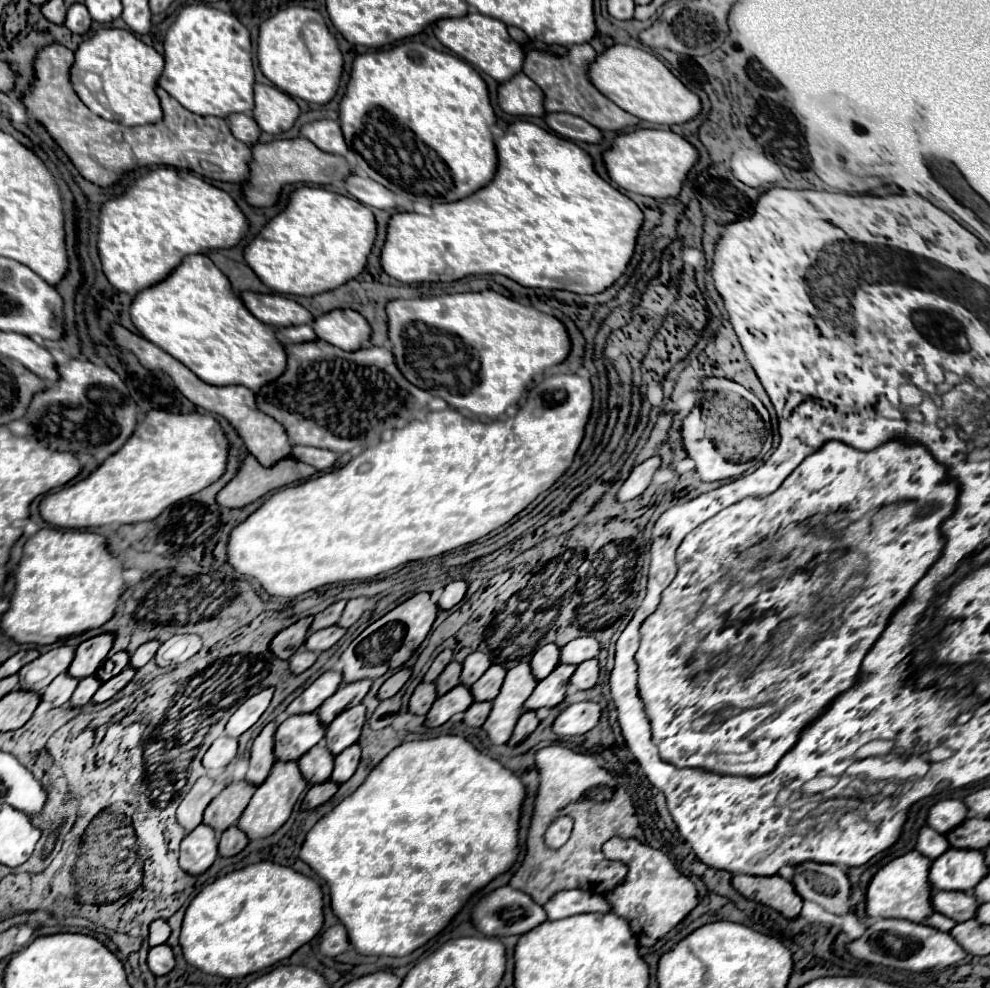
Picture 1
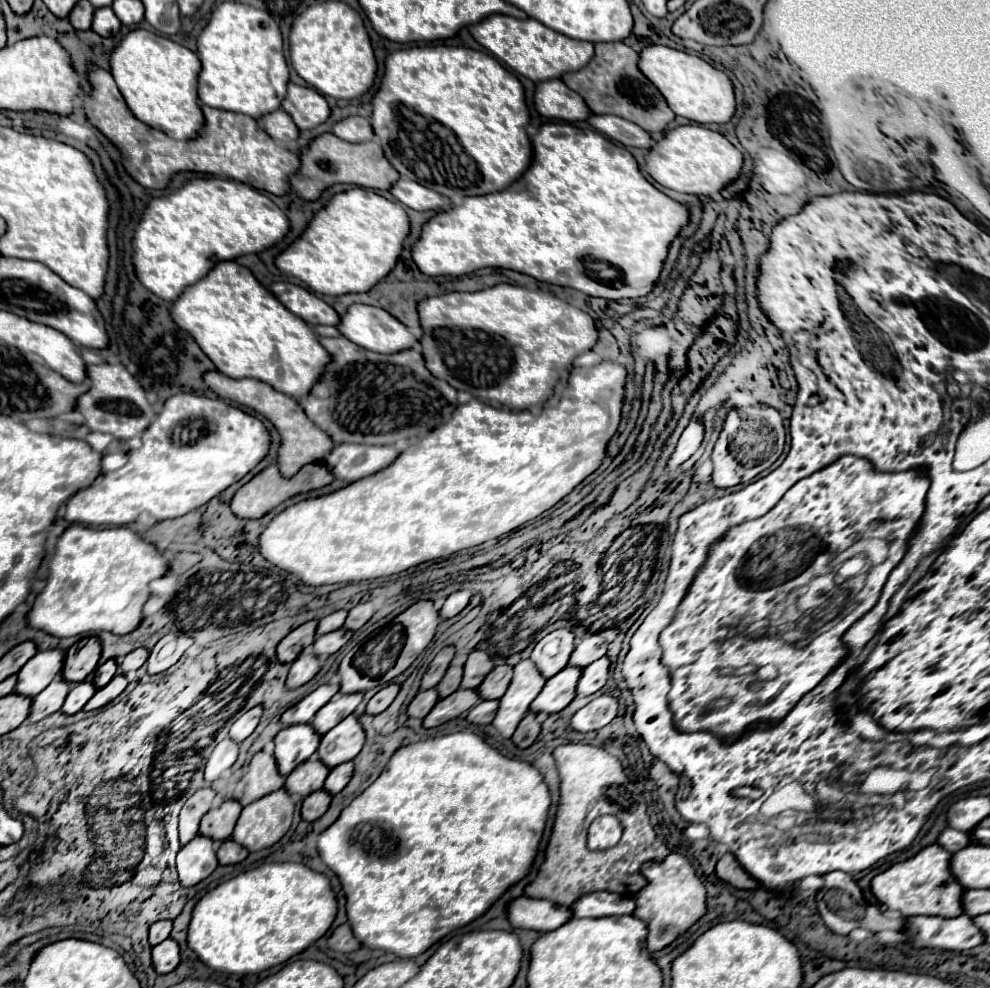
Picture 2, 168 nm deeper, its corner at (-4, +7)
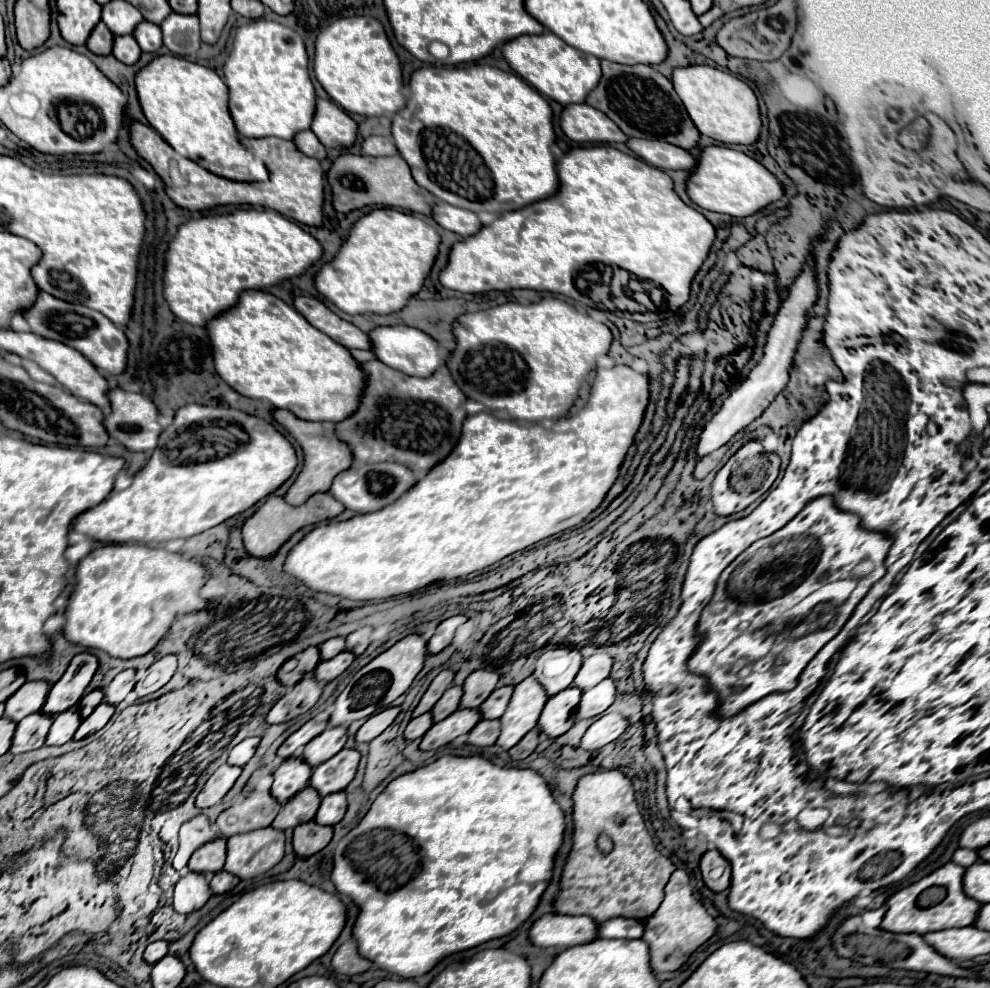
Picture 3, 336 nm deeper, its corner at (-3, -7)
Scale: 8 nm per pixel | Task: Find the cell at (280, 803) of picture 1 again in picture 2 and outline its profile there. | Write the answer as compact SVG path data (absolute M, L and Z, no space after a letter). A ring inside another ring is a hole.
M286 788L266 794L252 804L244 806L238 824L234 828L234 842L256 852L278 842L292 824L294 814L294 794Z

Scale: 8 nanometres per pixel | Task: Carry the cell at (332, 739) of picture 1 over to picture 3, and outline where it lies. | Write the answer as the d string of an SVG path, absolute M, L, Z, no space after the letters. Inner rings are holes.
M343 748L331 760L327 760L325 764L313 770L309 786L315 788L321 798L333 792L341 792L353 780L357 772L357 764L359 764L359 752Z

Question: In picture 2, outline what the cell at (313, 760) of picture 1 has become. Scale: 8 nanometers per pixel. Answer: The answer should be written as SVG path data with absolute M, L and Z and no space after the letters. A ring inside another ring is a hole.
M312 756L310 760L302 762L300 766L296 766L288 778L286 778L286 788L292 794L300 794L300 796L308 796L314 790L324 788L324 780L328 778L330 768L324 766L324 762L316 756Z

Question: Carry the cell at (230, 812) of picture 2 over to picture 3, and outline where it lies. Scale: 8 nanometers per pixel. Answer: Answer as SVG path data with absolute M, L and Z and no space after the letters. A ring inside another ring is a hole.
M217 838L207 846L201 846L189 860L187 868L191 872L199 874L215 874L223 870L225 864L225 854L227 854L227 838Z

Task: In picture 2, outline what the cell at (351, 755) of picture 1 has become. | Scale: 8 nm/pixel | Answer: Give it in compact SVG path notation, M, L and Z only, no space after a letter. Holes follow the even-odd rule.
M342 762L338 766L334 766L326 778L326 784L324 788L330 792L330 794L338 794L352 778L352 770L354 770L354 764L352 762Z

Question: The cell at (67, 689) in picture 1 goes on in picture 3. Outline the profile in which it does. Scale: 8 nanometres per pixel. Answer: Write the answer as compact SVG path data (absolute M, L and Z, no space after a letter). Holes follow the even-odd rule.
M41 712L27 716L25 720L21 720L17 724L9 752L23 754L23 752L31 752L31 750L41 748L51 724L53 724L53 716L41 716Z

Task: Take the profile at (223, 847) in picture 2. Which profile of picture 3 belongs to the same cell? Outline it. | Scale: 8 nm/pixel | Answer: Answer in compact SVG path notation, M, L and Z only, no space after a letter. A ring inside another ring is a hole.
M221 870L221 872L217 872L217 874L211 878L211 884L209 884L209 886L211 886L211 892L213 892L213 894L225 894L225 892L233 890L237 884L239 884L239 878L237 878L237 876Z

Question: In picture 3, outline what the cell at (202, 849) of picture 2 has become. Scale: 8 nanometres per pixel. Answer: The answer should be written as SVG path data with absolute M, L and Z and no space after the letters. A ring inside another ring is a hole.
M187 872L175 886L175 902L173 908L177 914L191 914L201 910L211 898L209 882L205 876L197 876L197 872Z

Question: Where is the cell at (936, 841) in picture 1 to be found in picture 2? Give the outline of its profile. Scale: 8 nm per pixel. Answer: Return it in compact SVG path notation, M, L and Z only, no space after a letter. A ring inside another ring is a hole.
M946 828L938 836L938 844L952 854L952 852L962 850L964 846L968 846L970 844L970 838L968 838L966 832L960 832L960 830L954 830L954 828Z

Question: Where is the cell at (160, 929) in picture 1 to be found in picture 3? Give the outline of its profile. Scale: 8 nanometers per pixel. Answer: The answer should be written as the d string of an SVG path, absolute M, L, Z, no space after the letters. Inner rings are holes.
M159 940L159 942L151 942L151 944L145 948L145 954L143 954L145 962L147 962L147 964L155 964L155 962L159 962L159 960L167 954L167 948L169 948L169 944L163 942L163 940Z

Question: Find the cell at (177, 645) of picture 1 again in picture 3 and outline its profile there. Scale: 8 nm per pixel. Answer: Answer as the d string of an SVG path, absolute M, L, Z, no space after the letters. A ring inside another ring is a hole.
M165 656L165 658L161 658L159 662L155 662L153 666L149 666L147 670L145 670L145 674L137 680L137 684L135 684L135 694L139 696L139 698L145 698L147 694L153 694L153 692L157 692L159 688L163 688L169 680L171 680L171 676L175 674L175 670L177 670L177 658L175 656Z

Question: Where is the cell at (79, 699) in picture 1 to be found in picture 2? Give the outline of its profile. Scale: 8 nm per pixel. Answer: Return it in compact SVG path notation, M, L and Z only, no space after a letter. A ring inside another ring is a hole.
M84 680L82 684L76 684L76 686L70 690L70 694L68 694L68 698L66 698L64 706L62 706L62 712L74 714L74 712L82 710L84 704L88 702L88 698L94 696L94 692L96 692L96 686L92 684L92 680Z

